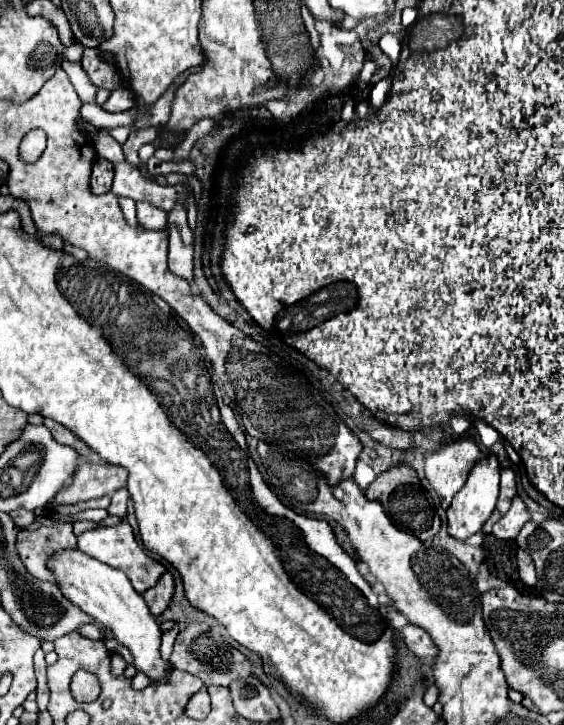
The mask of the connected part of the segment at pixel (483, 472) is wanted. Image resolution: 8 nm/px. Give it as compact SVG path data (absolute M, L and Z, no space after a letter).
M494 455L484 457L482 461L476 463L476 469L472 469L464 489L460 489L456 493L450 509L446 511L446 515L448 515L448 533L452 537L456 537L458 541L464 541L464 539L468 539L470 535L474 535L482 529L482 525L488 521L488 517L492 515L492 511L496 507L498 479L500 479L500 465L498 465Z

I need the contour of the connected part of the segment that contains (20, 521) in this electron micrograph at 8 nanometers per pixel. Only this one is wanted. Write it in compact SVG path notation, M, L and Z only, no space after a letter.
M16 509L16 513L10 513L10 517L14 519L14 523L24 529L28 525L32 525L36 521L36 515L32 511L26 511L26 509Z

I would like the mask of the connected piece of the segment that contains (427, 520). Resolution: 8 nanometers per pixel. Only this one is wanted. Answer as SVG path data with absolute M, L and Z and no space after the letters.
M408 465L392 467L386 473L378 475L378 479L366 489L366 497L370 501L378 501L384 507L386 515L390 517L390 521L398 529L418 537L420 541L432 539L438 533L438 529L440 529L440 517L436 513L434 501L428 497L424 487L420 485L420 479L418 479L416 471L412 467L408 467Z

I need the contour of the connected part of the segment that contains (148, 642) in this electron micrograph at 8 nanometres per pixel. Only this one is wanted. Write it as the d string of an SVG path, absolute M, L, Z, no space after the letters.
M78 549L58 551L46 561L46 567L52 571L66 599L70 599L84 613L88 613L90 617L100 621L104 627L108 627L114 633L114 639L132 651L134 667L138 671L148 673L152 681L166 681L172 667L170 663L164 663L160 659L160 637L162 637L160 625L148 613L148 605L144 605L144 597L132 589L128 577L124 577L120 569L112 569L110 565Z

